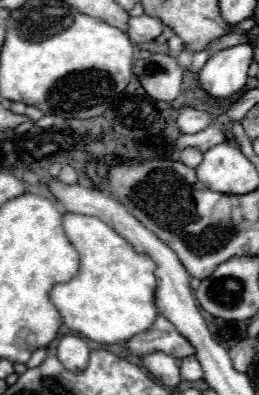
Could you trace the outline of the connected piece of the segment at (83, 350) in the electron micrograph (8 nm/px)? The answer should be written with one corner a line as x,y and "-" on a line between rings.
64,335
58,343
58,359
72,373
84,371
84,367
88,363
88,355
90,355
88,343
86,343
86,339
82,339
78,335

